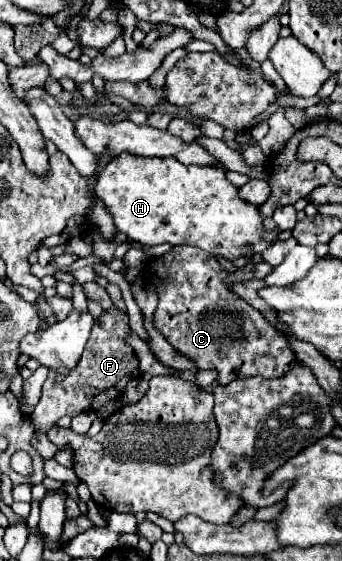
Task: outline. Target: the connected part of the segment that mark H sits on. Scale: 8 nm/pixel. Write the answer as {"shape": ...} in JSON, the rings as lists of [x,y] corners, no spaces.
{"shape":[[[122,152],[100,172],[100,178],[96,182],[96,196],[110,210],[116,230],[140,244],[188,244],[212,252],[214,256],[224,256],[228,260],[242,256],[244,244],[252,244],[256,248],[262,244],[264,218],[260,216],[256,206],[238,198],[238,188],[228,182],[224,170],[218,166],[192,166],[182,164],[176,158],[144,158],[128,156],[128,152]]]}

